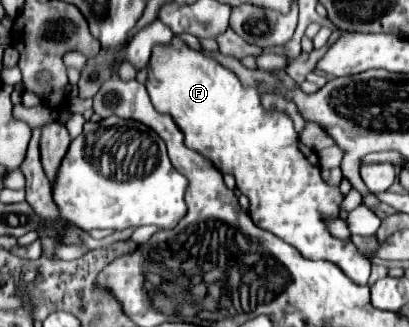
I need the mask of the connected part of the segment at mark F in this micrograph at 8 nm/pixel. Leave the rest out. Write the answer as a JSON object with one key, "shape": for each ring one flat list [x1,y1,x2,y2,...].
{"shape":[[175,36,169,44,159,44,157,48,153,48,145,86,149,90,151,102,157,108,157,112,169,114,177,124,177,128,183,132,187,148,199,152,217,170,235,176,239,192,249,198,249,216,259,228,269,230,277,238,289,242,305,258,333,262,345,272,345,276,349,276,349,280,355,280,355,284,361,286,367,284,371,274,370,259,361,256,361,252,357,252,351,240,339,240,331,236,321,220,323,214,339,216,339,204,343,196,339,188,331,188,329,184,323,182,315,152,311,150,309,154,305,152,293,128,293,122,285,112,263,110,259,94,253,88,243,88,239,78,231,70,223,68,211,56,191,50,179,36]]}

